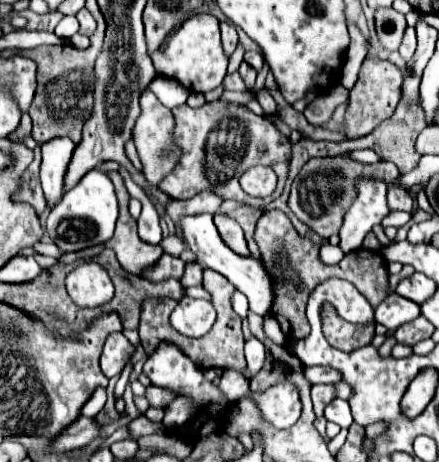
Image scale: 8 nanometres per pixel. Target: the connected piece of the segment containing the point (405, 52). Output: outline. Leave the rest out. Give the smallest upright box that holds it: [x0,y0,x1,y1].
[400,29,416,63]

